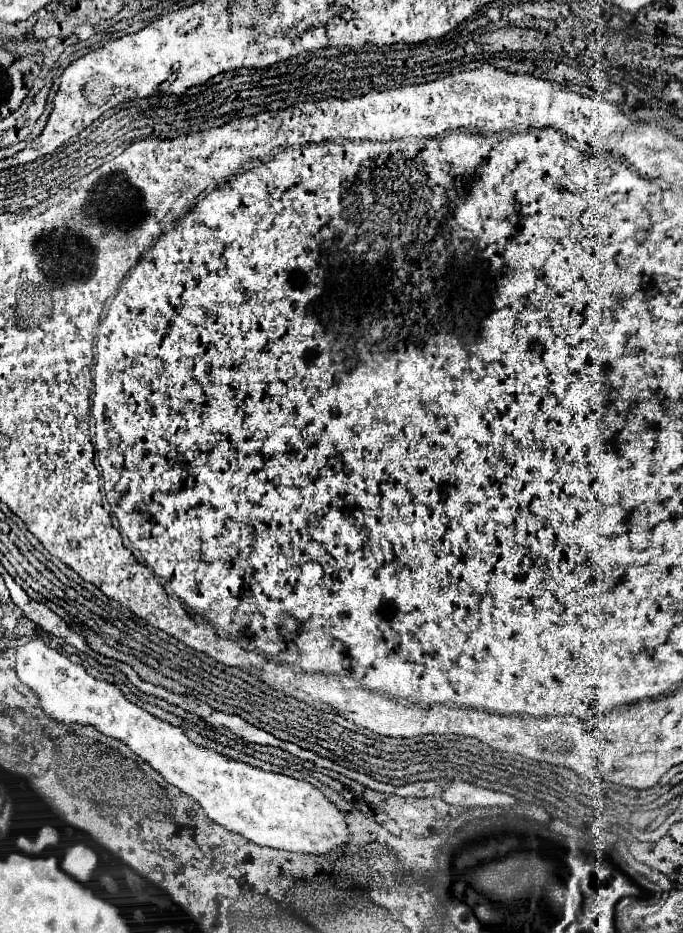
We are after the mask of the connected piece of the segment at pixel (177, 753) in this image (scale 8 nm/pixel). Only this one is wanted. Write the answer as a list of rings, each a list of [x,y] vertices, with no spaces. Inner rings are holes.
[[[42,639],[18,647],[16,673],[40,699],[40,709],[58,723],[90,725],[102,735],[122,741],[170,785],[200,803],[206,817],[232,833],[240,833],[256,845],[286,849],[292,853],[326,855],[348,841],[344,813],[308,781],[268,773],[258,767],[232,761],[210,749],[194,745],[180,727],[174,727],[138,705],[130,703],[118,687],[90,677],[82,665],[50,649]]]

